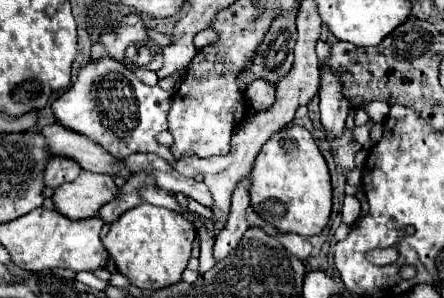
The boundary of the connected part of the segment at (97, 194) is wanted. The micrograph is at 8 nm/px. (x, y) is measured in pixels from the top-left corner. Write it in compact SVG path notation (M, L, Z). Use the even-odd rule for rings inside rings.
M81 172L77 180L55 188L53 202L63 216L71 220L83 220L95 216L99 208L111 202L117 194L119 188L111 176Z

